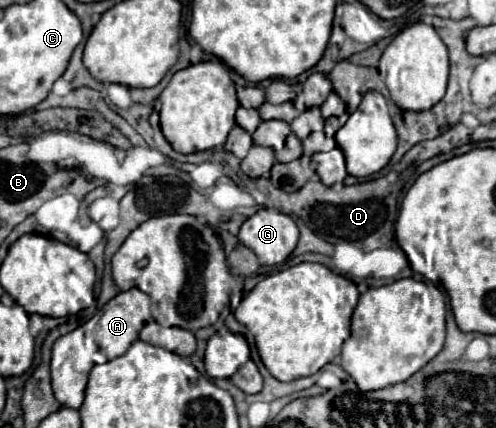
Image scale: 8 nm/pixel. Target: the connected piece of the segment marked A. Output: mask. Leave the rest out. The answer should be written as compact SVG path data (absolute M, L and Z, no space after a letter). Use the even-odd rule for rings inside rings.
M128 289L110 299L88 323L80 325L72 333L56 339L52 347L52 389L54 397L64 405L78 409L84 401L84 389L88 373L96 363L112 361L126 353L126 349L138 339L144 323L150 321L150 297L140 289Z

